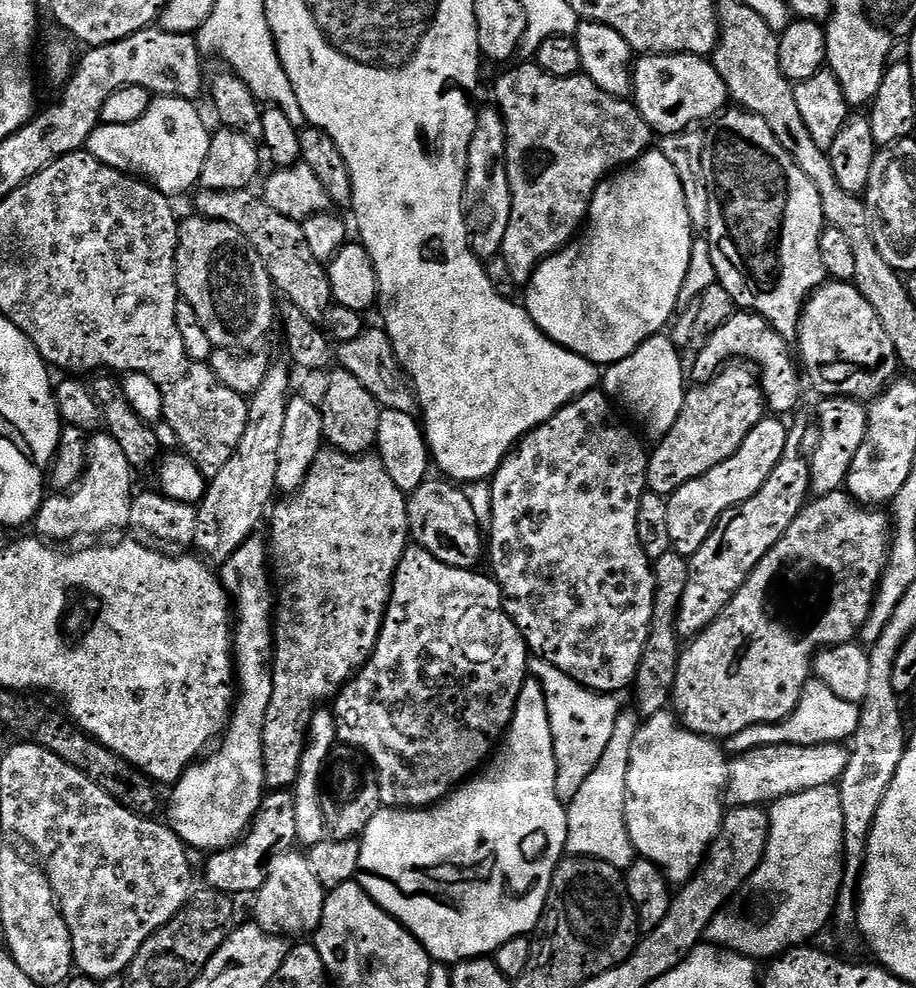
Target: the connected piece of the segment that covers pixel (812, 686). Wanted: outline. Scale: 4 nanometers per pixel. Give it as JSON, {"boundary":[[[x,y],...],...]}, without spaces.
{"boundary":[[[809,679],[802,690],[802,698],[798,706],[784,720],[777,724],[759,724],[750,726],[738,734],[734,734],[726,742],[729,753],[739,754],[761,748],[767,744],[834,744],[851,741],[853,734],[858,730],[860,710],[857,705],[846,702],[846,698],[838,698],[830,686],[821,680]]]}

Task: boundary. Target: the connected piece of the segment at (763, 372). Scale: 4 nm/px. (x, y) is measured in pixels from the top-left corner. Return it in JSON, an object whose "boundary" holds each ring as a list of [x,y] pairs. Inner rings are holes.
{"boundary":[[[737,310],[730,318],[730,322],[722,322],[722,326],[718,326],[718,330],[714,330],[714,334],[710,334],[710,338],[706,342],[706,346],[702,346],[695,353],[696,361],[690,364],[690,376],[696,384],[704,384],[707,380],[716,377],[717,372],[725,367],[729,362],[747,362],[758,369],[760,377],[760,386],[764,389],[764,402],[769,409],[772,408],[773,413],[784,414],[780,412],[792,412],[800,404],[800,380],[802,384],[802,372],[798,367],[797,357],[794,355],[794,348],[789,341],[782,338],[782,334],[778,334],[778,330],[774,330],[774,326],[770,326],[770,322],[766,322],[766,318],[762,318],[753,312],[745,312]]]}

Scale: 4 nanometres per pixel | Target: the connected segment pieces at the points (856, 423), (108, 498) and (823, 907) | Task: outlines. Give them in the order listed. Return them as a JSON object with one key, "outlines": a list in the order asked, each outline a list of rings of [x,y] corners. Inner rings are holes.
{"outlines":[[[[830,396],[819,401],[820,404],[820,437],[816,440],[816,449],[810,452],[810,478],[812,479],[811,495],[825,496],[839,492],[848,483],[850,462],[866,438],[867,407],[861,401],[851,400],[845,396]]],[[[97,431],[88,441],[88,465],[84,477],[72,491],[52,494],[45,499],[36,512],[35,535],[48,542],[60,542],[56,540],[76,540],[79,536],[104,538],[107,532],[127,529],[134,495],[132,476],[134,469],[126,459],[122,446],[118,446],[107,431]]],[[[836,784],[790,794],[771,805],[767,814],[770,830],[766,854],[750,884],[760,892],[769,892],[776,899],[776,909],[768,920],[721,914],[715,916],[704,931],[707,943],[757,962],[771,962],[790,948],[807,945],[811,941],[808,939],[818,935],[828,920],[830,924],[844,881],[842,798]]]]}

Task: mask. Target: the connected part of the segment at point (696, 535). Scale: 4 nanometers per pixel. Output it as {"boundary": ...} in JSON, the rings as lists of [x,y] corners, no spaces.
{"boundary":[[[772,419],[776,420],[760,420],[758,426],[754,426],[754,430],[746,434],[746,442],[742,442],[742,446],[738,446],[738,450],[733,456],[726,458],[726,462],[686,482],[686,486],[667,497],[672,551],[682,554],[685,558],[692,557],[700,549],[702,542],[706,542],[706,538],[712,533],[722,514],[726,514],[726,510],[754,498],[754,494],[762,490],[766,478],[770,478],[770,470],[778,466],[788,441],[789,425],[780,421],[783,419]]]}

